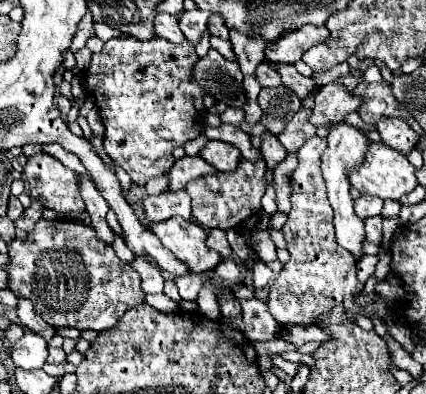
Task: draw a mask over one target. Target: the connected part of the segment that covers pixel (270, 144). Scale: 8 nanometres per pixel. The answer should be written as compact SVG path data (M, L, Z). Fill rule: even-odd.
M264 133L262 139L264 139L264 143L262 143L260 151L262 151L262 157L264 157L264 161L266 161L266 175L264 175L264 179L266 179L266 185L270 185L272 179L274 179L272 169L274 169L280 161L284 161L286 149L284 149L284 145L280 145L280 141L278 141L272 133Z

